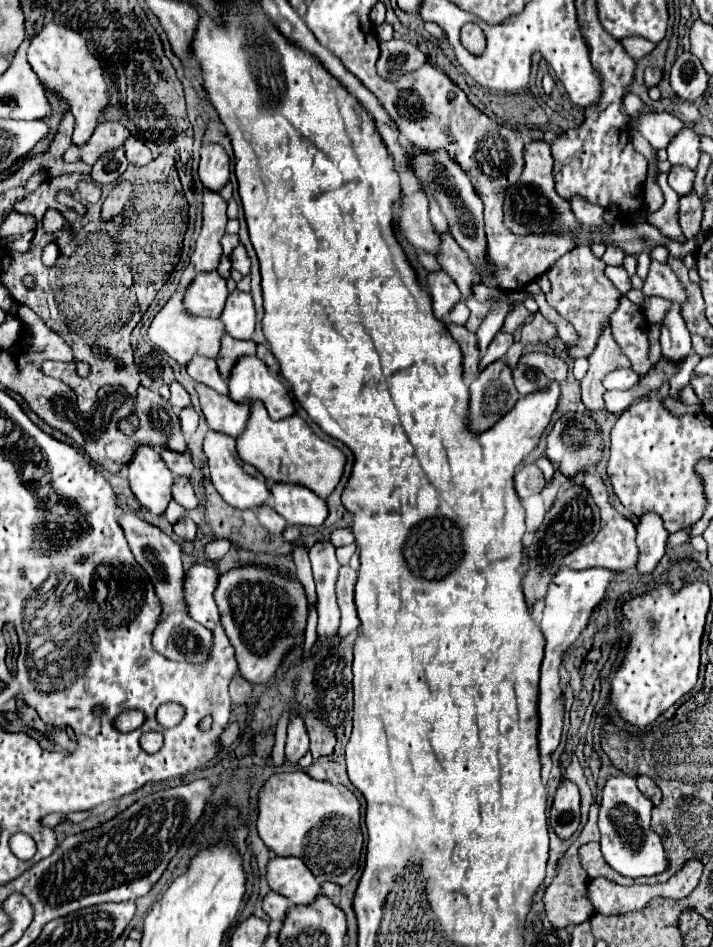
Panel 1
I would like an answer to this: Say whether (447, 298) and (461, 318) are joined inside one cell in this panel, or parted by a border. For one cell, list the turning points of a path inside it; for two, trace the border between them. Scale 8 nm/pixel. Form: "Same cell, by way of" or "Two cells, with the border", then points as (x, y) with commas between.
Two cells, with the border (445, 321), (446, 317), (448, 316), (448, 313), (452, 311), (452, 309), (456, 307), (458, 303), (460, 303), (460, 301), (463, 300)

